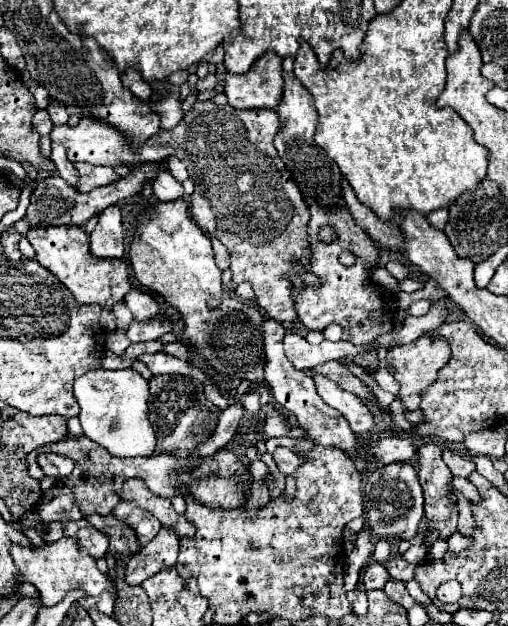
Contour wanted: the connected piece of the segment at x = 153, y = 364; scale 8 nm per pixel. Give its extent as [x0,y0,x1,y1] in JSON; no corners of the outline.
[137,352,205,382]

